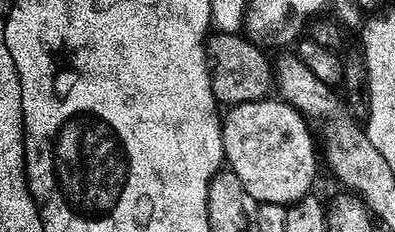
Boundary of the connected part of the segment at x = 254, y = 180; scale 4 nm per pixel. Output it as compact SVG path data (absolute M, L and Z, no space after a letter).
M280 98L235 104L224 113L221 121L224 163L243 182L250 201L288 206L314 191L319 152L309 128L310 121Z

